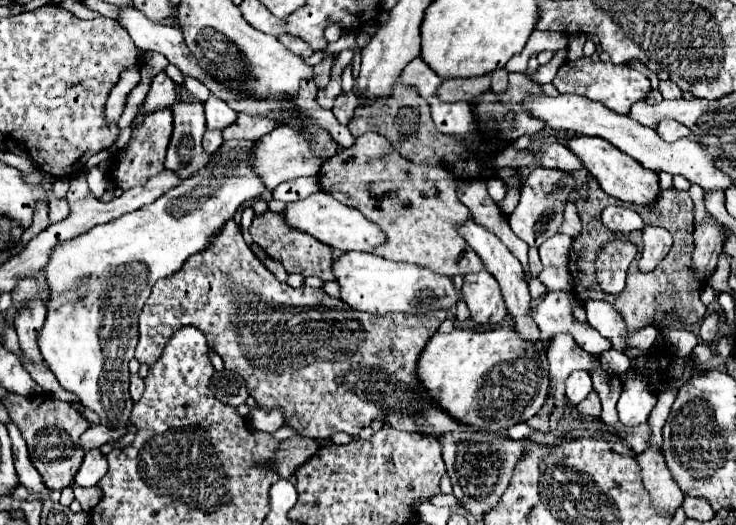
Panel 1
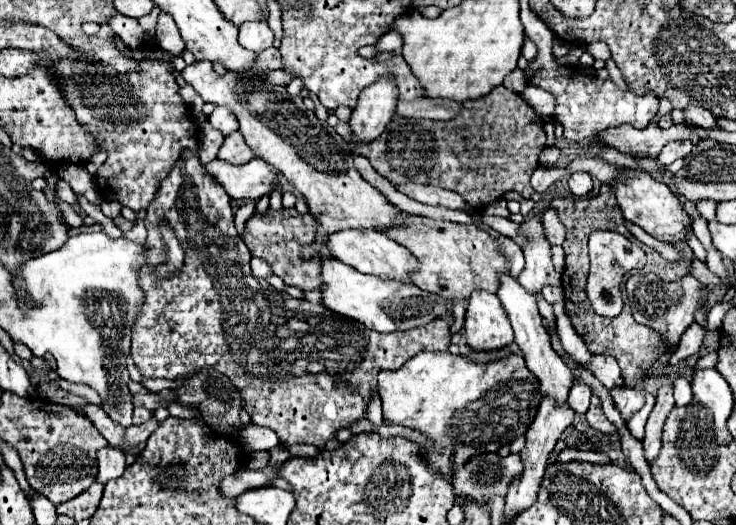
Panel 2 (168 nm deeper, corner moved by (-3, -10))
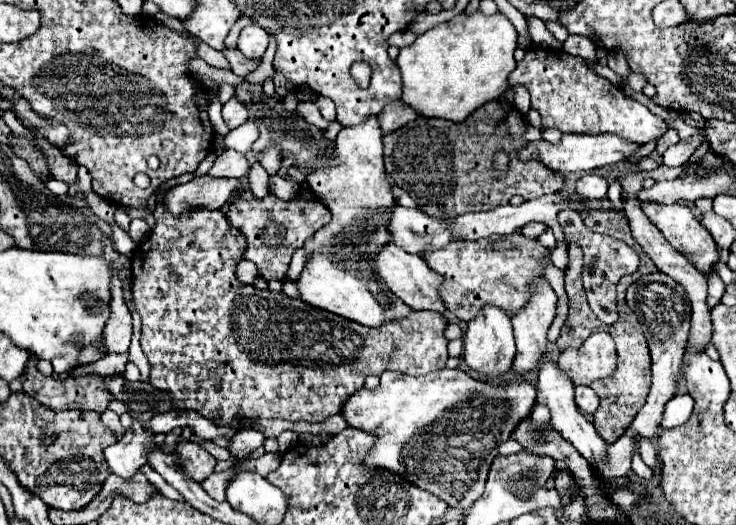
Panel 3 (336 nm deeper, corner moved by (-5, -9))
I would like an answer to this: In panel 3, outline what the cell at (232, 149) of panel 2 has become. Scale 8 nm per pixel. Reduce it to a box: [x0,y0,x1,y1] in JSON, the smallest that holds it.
[208,148,250,178]

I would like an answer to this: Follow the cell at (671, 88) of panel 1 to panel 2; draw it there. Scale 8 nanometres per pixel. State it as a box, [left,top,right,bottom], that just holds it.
[684,107,718,129]

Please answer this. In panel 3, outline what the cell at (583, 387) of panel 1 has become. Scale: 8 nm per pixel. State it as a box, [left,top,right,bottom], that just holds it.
[576,386,598,412]

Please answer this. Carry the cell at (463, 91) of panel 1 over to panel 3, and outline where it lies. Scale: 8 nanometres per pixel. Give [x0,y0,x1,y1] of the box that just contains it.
[378,100,420,134]

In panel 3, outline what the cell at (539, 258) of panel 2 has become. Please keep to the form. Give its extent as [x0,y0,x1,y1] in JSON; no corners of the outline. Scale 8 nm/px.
[512,276,556,372]

